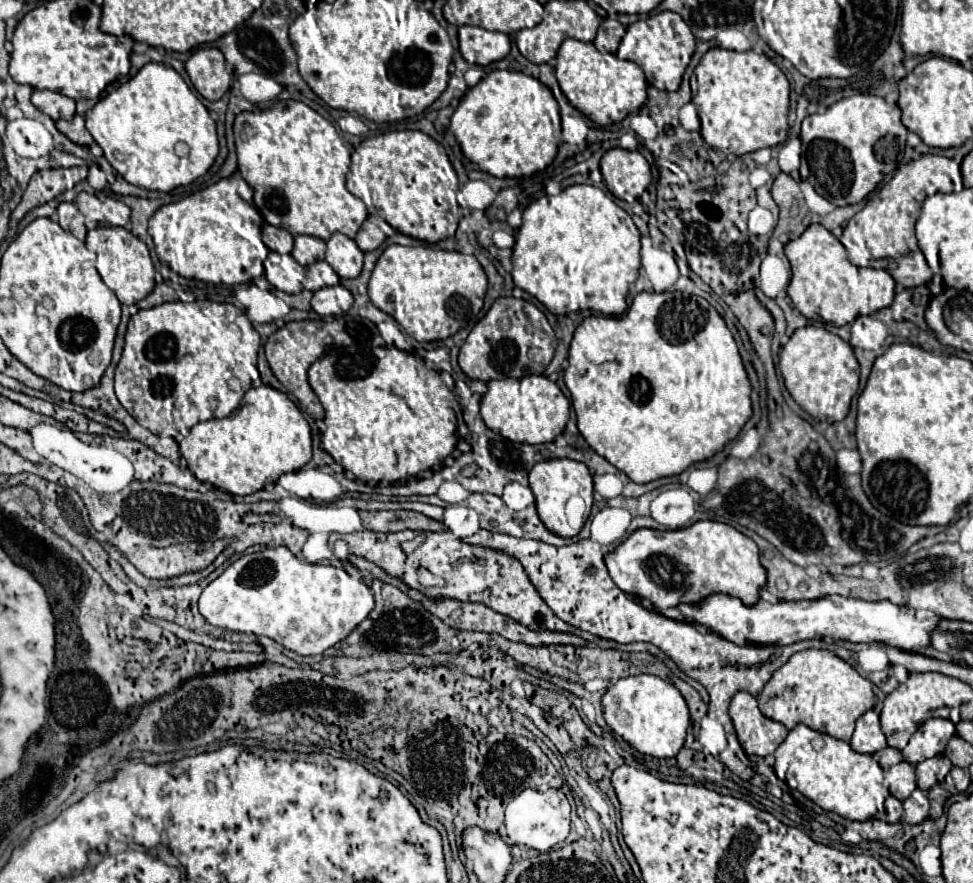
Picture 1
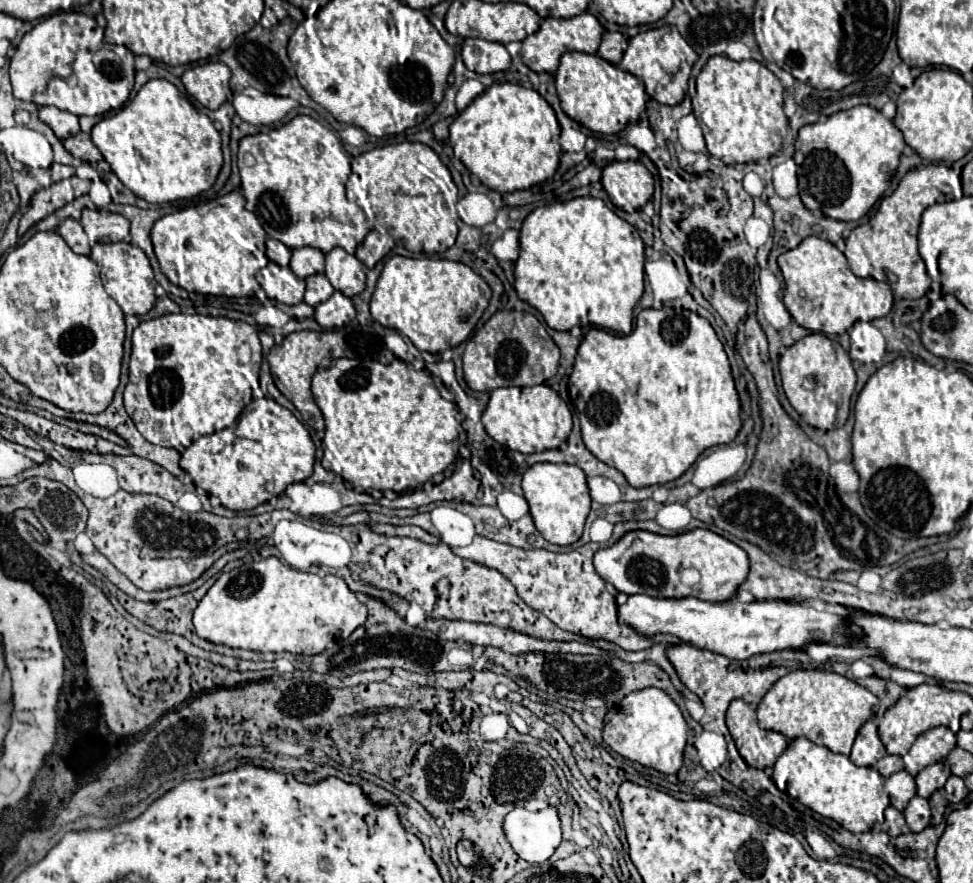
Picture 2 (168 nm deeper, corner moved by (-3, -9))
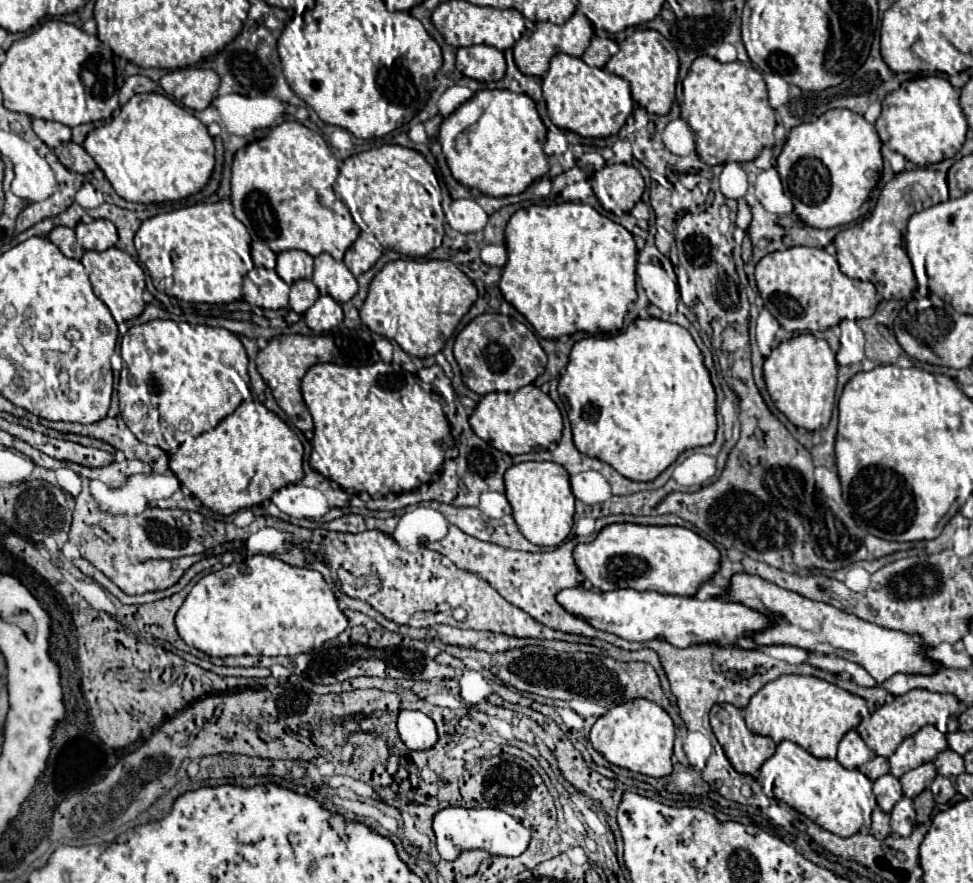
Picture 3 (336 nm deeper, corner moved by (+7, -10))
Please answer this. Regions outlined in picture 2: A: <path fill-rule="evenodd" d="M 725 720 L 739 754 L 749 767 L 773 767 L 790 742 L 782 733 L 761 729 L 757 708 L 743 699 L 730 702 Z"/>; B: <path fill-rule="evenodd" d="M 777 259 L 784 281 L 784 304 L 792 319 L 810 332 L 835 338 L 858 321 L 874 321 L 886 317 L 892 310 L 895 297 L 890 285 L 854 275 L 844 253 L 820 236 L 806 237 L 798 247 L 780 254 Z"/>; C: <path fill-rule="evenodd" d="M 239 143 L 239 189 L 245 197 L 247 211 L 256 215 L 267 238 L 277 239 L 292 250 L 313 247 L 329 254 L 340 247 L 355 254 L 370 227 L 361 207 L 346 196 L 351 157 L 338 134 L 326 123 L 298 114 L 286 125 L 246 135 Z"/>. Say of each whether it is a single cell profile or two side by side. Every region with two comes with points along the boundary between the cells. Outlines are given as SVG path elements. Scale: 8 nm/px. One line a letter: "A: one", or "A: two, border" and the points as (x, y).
A: one
B: one
C: one

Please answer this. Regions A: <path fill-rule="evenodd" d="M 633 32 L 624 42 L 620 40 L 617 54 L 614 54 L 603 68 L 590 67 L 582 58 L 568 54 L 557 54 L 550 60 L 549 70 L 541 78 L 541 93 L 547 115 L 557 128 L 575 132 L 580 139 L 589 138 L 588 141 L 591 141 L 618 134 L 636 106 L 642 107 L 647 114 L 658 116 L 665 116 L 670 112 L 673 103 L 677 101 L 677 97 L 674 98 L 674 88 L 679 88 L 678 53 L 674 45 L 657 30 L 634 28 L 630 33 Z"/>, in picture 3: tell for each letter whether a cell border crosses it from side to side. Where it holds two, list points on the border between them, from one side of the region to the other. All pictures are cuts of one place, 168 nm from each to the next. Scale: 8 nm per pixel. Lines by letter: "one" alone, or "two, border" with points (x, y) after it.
A: two, border (602, 68), (623, 77), (629, 83), (629, 92), (636, 105)

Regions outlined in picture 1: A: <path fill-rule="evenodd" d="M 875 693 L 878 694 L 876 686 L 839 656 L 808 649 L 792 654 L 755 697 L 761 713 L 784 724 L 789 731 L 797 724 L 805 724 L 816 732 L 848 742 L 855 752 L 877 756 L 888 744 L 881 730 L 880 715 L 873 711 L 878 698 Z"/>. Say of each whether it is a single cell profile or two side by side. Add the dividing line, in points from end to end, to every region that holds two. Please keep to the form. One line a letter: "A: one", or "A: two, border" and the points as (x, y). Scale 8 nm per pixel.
A: two, border (872, 709), (865, 711), (856, 720), (849, 742)

